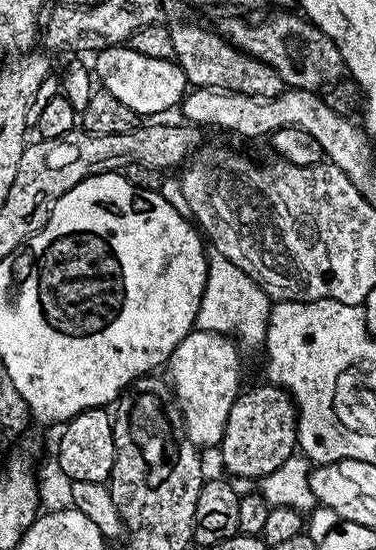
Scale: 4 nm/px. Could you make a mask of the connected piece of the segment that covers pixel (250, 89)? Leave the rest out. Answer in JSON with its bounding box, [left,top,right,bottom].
[169,23,286,99]

